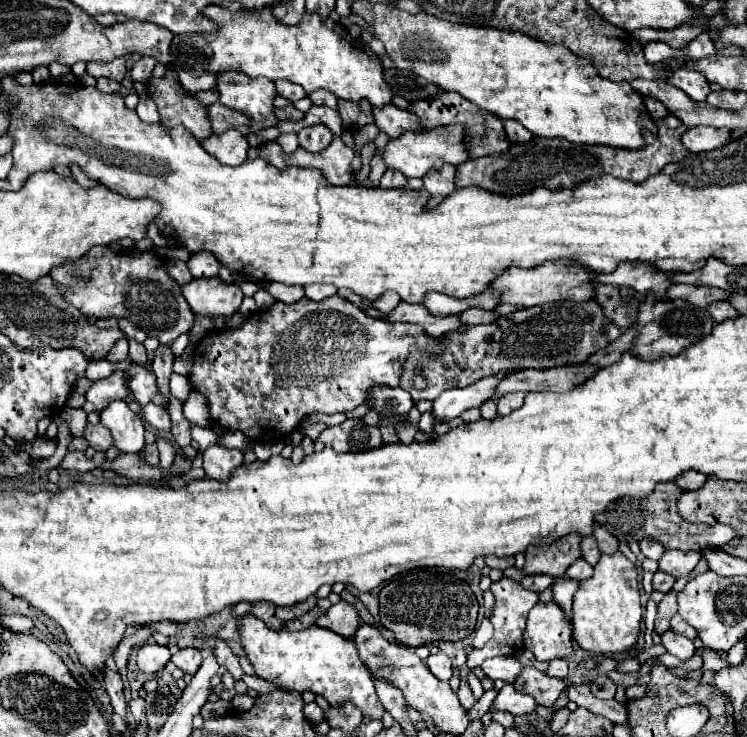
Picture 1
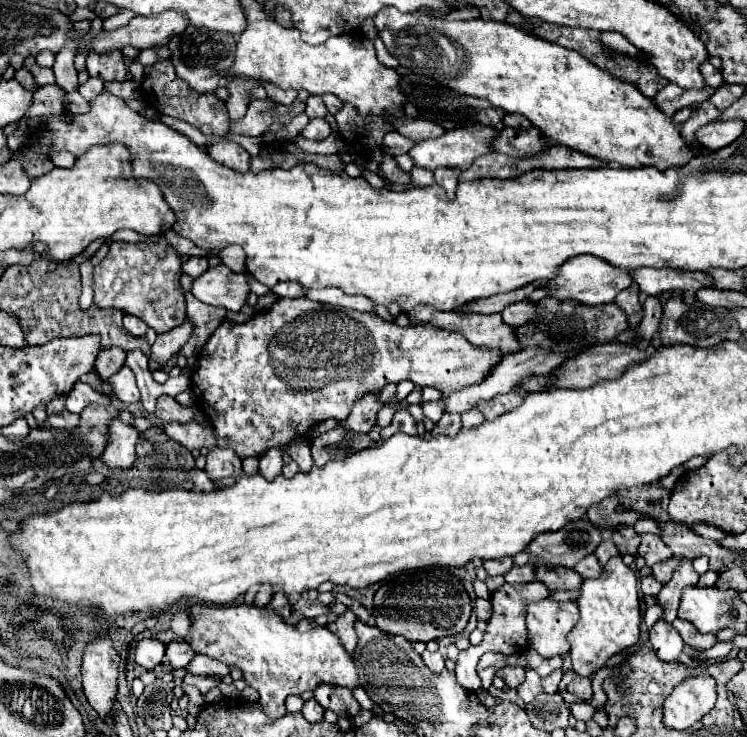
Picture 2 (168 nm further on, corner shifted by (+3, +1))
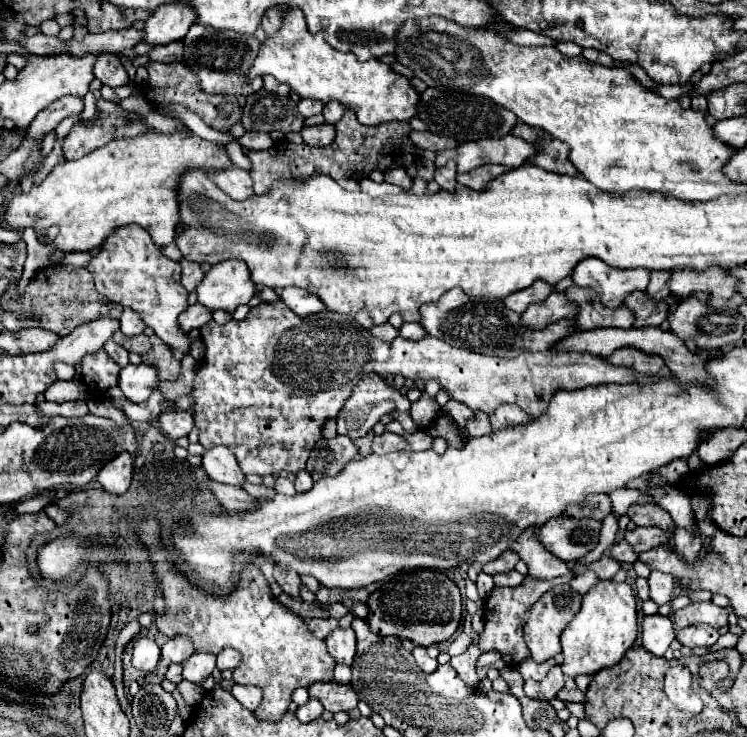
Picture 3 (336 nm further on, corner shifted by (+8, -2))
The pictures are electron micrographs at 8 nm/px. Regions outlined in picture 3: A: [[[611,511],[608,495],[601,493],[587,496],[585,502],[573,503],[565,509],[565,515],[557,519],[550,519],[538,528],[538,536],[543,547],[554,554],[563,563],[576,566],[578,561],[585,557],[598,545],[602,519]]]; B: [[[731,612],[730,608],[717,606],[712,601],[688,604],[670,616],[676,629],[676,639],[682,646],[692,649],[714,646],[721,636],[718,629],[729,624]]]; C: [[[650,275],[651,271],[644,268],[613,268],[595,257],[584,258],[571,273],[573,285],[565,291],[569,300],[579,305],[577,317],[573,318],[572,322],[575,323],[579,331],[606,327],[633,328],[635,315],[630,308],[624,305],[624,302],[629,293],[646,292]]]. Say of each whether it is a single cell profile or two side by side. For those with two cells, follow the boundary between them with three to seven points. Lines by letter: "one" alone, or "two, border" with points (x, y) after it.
A: two, border (565, 515), (577, 518), (592, 517), (600, 521)
B: two, border (717, 629), (707, 624), (692, 624), (676, 630)
C: two, border (573, 285), (591, 287), (598, 298), (608, 307), (612, 308), (623, 305)

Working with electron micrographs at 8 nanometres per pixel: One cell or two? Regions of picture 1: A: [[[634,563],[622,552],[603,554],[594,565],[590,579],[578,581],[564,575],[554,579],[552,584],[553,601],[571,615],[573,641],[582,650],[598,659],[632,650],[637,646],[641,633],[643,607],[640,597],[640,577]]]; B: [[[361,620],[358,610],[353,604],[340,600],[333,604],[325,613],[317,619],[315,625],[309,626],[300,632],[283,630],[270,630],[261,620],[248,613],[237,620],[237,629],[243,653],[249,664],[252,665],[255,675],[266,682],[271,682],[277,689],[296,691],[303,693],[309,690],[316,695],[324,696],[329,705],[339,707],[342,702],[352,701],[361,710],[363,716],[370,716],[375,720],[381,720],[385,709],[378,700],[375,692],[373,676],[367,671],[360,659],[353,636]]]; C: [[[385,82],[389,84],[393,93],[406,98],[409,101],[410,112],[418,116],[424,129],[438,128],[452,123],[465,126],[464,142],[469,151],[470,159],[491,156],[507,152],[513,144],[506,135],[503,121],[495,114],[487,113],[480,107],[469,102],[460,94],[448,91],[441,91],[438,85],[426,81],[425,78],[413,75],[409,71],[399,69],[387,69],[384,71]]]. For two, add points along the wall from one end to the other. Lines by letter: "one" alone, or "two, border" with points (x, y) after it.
A: two, border (579, 581), (577, 590), (572, 597), (571, 614)
B: two, border (315, 625), (326, 627), (343, 637), (352, 639)
C: two, border (441, 91), (438, 96), (431, 100), (415, 100), (409, 103)

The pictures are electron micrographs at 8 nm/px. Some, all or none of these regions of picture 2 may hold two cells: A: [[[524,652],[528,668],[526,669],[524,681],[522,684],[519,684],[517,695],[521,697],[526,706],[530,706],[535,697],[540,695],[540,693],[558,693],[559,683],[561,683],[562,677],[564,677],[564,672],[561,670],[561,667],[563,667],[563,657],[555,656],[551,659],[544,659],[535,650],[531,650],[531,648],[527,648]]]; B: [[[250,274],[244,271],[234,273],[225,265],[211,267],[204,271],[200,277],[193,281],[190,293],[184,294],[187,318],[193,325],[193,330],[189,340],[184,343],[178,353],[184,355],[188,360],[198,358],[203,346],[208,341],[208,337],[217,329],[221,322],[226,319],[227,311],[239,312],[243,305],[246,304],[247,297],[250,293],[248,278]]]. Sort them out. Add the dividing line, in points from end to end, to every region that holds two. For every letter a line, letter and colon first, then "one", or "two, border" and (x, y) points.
A: two, border (528, 668), (532, 668), (539, 675), (543, 676), (555, 669), (560, 669)
B: two, border (189, 293), (206, 304), (227, 310)

